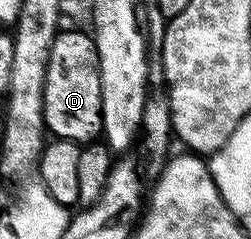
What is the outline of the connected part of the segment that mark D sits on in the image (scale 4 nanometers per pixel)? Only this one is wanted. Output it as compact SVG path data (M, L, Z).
M59 30L48 57L42 90L46 130L53 138L70 139L79 145L93 144L103 134L101 71L93 38L82 31Z

